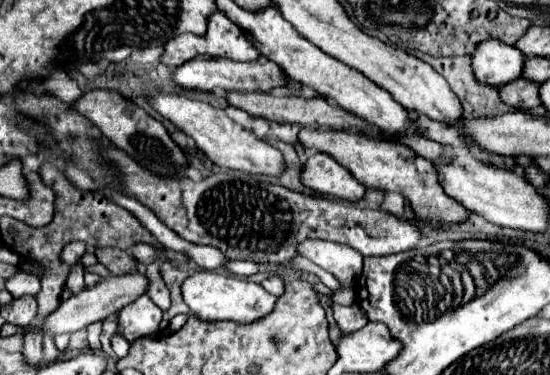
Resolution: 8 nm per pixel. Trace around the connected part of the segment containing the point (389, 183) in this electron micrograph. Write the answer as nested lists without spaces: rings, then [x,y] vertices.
[[[303,128],[299,132],[299,140],[305,148],[313,146],[321,152],[327,152],[341,166],[345,166],[355,176],[355,180],[359,180],[365,188],[401,194],[411,204],[413,214],[421,222],[429,224],[431,228],[445,228],[451,224],[461,224],[471,216],[471,212],[463,208],[463,204],[459,204],[455,198],[445,194],[445,190],[439,184],[439,174],[437,174],[435,164],[415,154],[409,146],[367,138],[361,132],[331,130],[331,128],[321,128],[321,130]]]

